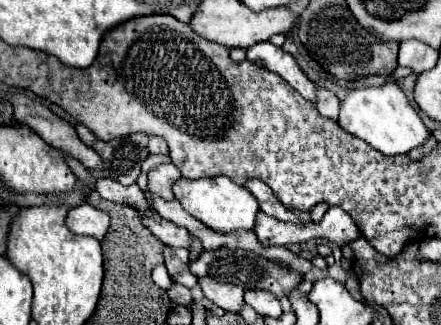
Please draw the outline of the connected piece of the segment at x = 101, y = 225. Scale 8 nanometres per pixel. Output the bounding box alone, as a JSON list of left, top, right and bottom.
[66,204,110,240]

